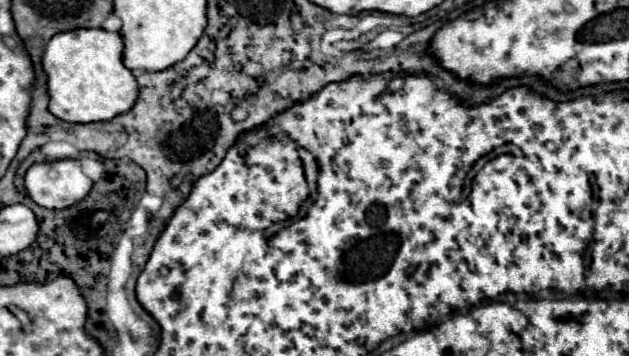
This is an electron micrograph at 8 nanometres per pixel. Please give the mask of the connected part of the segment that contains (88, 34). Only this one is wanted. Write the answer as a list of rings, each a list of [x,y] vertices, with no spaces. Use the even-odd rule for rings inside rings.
[[[74,29],[56,33],[44,47],[42,69],[48,83],[48,111],[70,123],[108,121],[136,103],[136,79],[120,63],[122,39],[104,29]]]

